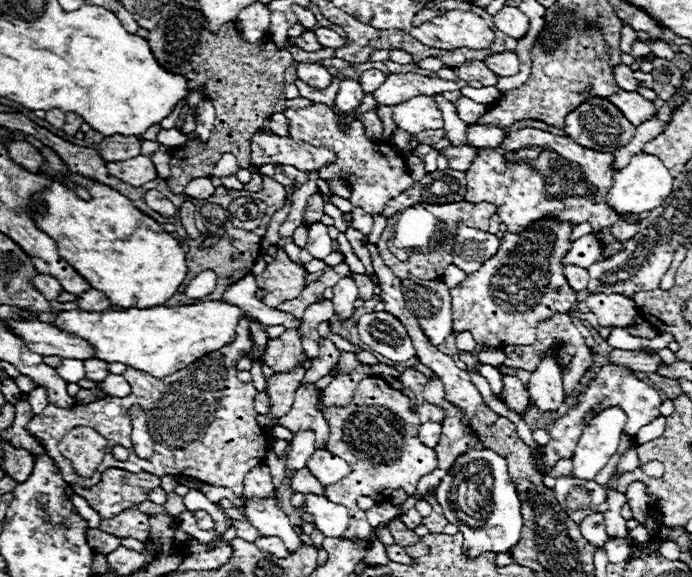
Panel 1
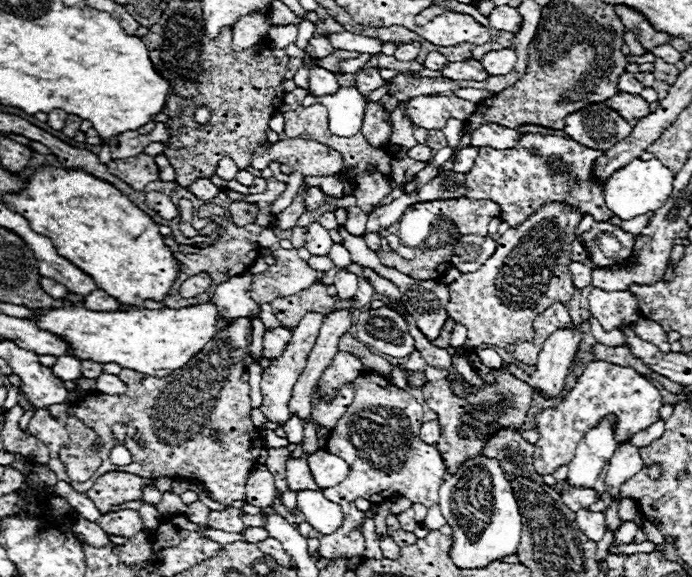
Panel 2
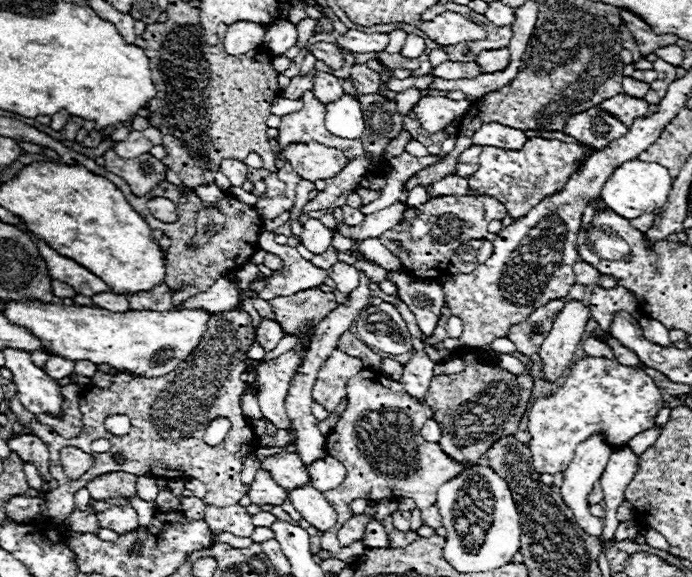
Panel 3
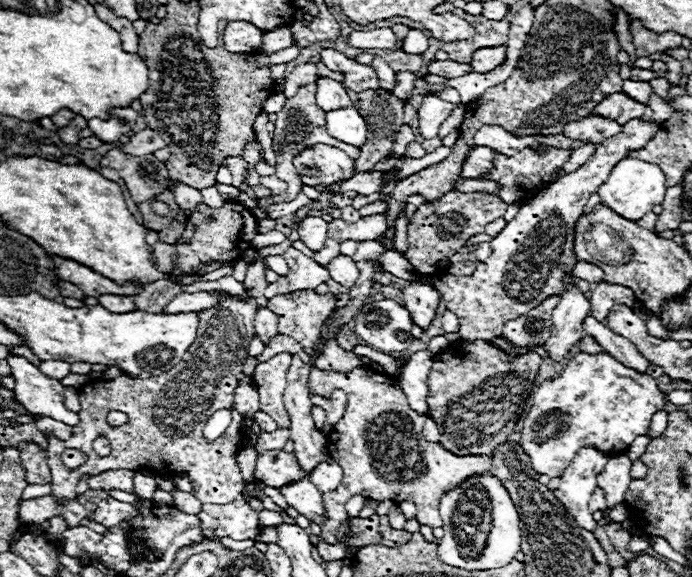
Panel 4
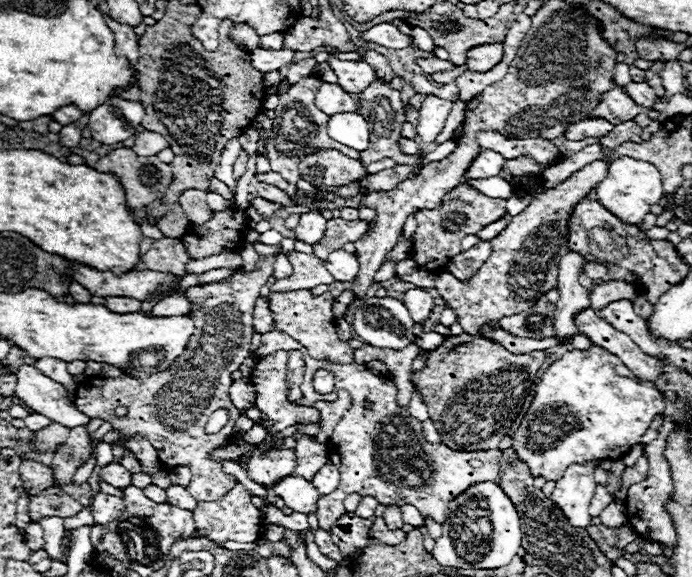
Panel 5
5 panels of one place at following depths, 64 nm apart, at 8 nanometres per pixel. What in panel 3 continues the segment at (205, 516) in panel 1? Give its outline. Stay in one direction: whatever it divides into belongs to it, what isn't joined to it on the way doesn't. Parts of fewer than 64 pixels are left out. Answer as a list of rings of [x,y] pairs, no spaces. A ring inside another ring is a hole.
[[[180,496],[180,510],[182,510],[186,516],[196,518],[196,520],[202,520],[204,508],[206,508],[206,504],[204,504],[200,498],[194,498],[194,496],[190,496],[190,498]]]

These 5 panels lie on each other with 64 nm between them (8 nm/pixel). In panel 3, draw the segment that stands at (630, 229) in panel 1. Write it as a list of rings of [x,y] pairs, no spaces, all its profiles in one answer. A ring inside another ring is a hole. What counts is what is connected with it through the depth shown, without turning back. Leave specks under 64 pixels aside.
[[[653,213],[643,214],[638,218],[630,220],[630,224],[637,230],[646,232],[646,230],[648,230],[653,225],[654,219],[655,215]]]

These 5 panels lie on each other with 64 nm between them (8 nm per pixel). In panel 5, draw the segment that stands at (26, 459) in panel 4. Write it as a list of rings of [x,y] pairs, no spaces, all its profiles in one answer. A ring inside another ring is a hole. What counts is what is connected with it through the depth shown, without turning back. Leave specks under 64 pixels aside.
[[[22,460],[20,478],[22,478],[24,490],[30,492],[32,496],[40,494],[42,490],[46,490],[48,486],[54,484],[52,470],[46,468],[46,466],[42,466],[42,464],[38,464],[38,462],[32,462],[32,460]]]

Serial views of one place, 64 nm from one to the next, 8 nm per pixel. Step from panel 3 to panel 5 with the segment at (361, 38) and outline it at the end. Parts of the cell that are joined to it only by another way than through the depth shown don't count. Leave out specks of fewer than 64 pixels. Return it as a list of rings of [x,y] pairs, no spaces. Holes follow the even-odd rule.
[[[382,22],[382,24],[376,24],[374,28],[362,32],[362,38],[368,40],[368,42],[376,42],[380,46],[386,46],[386,48],[392,48],[392,50],[402,50],[402,48],[408,48],[412,44],[412,36],[408,34],[402,34],[394,24],[388,24],[388,22]]]

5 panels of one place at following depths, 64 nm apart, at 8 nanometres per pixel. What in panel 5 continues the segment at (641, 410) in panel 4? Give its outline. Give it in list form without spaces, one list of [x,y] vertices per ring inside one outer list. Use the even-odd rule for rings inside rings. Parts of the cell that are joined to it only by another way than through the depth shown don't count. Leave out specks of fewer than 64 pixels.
[[[592,344],[592,346],[586,348],[586,350],[570,350],[570,352],[562,354],[562,356],[560,356],[556,362],[552,362],[552,364],[546,368],[546,372],[540,376],[540,382],[536,384],[536,394],[534,394],[532,406],[530,406],[528,412],[524,414],[524,418],[522,418],[520,426],[516,428],[516,432],[510,434],[510,436],[512,436],[512,448],[516,450],[518,458],[530,468],[532,476],[536,476],[536,478],[542,476],[542,478],[546,478],[548,482],[550,482],[550,480],[554,480],[554,482],[560,480],[562,474],[566,472],[566,468],[568,468],[570,464],[586,464],[586,462],[590,462],[590,460],[620,460],[620,458],[640,440],[640,436],[650,428],[654,416],[664,414],[664,396],[660,394],[660,390],[656,388],[656,385],[644,380],[638,379],[637,381],[638,382],[636,382],[636,376],[628,370],[626,364],[622,364],[622,360],[620,360],[618,356],[614,356],[612,352],[606,352],[604,348],[600,348],[600,346],[596,346],[596,344]]]

